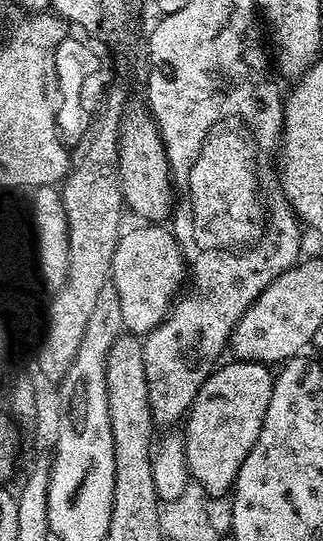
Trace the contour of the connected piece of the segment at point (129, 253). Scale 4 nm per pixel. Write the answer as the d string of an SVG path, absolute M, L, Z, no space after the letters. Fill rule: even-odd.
M138 224L135 230L127 229L119 237L112 264L110 265L110 276L114 282L117 293L120 296L121 315L125 329L134 336L145 336L151 334L154 329L162 323L166 315L170 313L188 278L188 267L186 257L182 255L182 249L174 238L173 229L162 224Z

